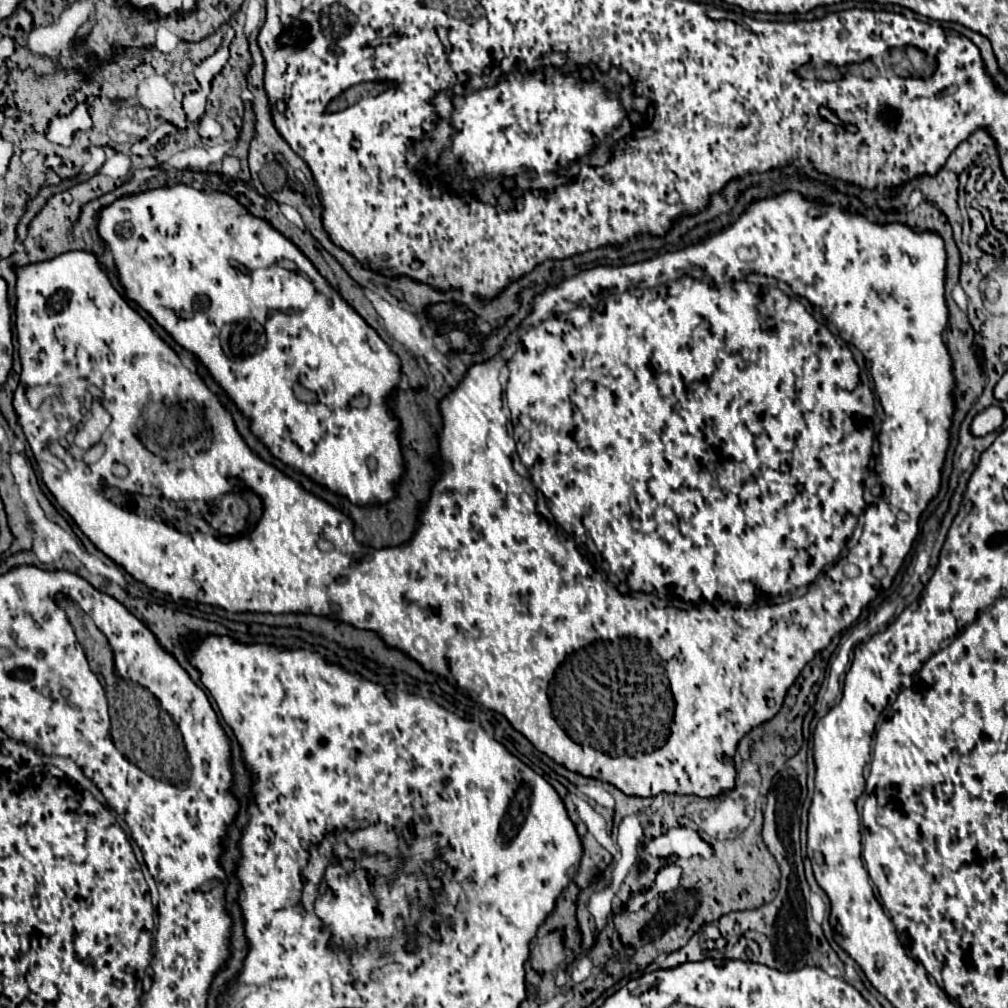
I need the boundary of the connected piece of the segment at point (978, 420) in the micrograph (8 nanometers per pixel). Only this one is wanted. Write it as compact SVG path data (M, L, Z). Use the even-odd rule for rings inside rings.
M990 405L974 417L970 431L972 431L972 435L980 437L980 435L986 435L986 433L1000 429L1002 423L1004 423L1004 411L998 405Z

